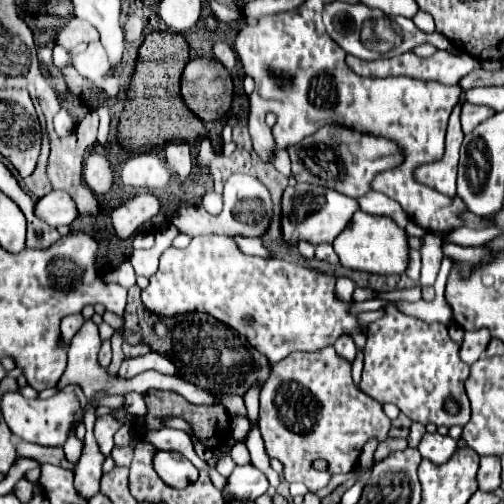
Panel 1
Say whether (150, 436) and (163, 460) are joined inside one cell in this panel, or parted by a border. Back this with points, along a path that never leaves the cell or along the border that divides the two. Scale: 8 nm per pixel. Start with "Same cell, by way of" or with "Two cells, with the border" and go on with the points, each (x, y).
Two cells, with the border (158, 450), (177, 451), (178, 453), (184, 455), (184, 457), (187, 457), (199, 470)

